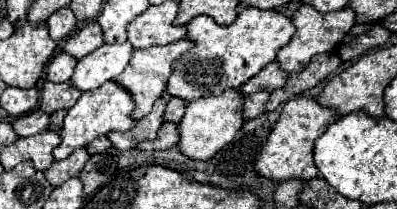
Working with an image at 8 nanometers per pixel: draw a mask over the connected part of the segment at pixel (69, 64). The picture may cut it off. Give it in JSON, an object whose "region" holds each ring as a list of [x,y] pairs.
{"region":[[[56,53],[46,67],[46,79],[52,83],[66,83],[76,67],[76,59],[66,53]]]}

